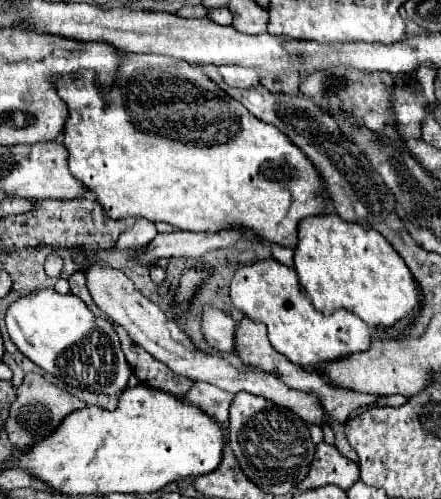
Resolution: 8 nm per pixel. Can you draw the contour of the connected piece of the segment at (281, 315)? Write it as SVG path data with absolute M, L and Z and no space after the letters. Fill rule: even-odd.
M275 259L237 269L231 281L231 301L249 319L265 323L273 349L299 367L307 365L319 371L319 365L367 351L371 345L373 329L367 323L343 309L335 311L335 315L319 313L311 299L301 293L295 269L281 265Z

